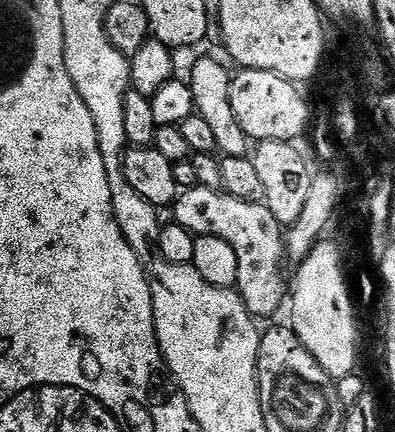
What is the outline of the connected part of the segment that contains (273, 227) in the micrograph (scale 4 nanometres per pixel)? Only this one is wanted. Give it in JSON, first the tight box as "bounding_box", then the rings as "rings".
{"bounding_box":[175,185,286,319],"rings":[[[197,185],[184,190],[178,196],[175,202],[176,209],[176,224],[182,225],[199,237],[215,235],[219,239],[227,239],[227,243],[235,247],[235,255],[239,255],[239,279],[236,288],[252,317],[255,319],[273,317],[284,305],[286,308],[286,230],[279,223],[279,219],[271,215],[267,206],[259,203],[243,203],[243,199],[235,199],[230,193]]]}

